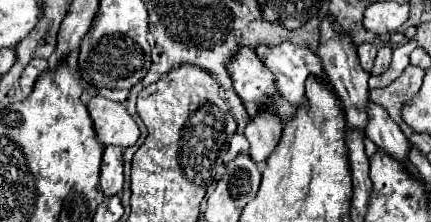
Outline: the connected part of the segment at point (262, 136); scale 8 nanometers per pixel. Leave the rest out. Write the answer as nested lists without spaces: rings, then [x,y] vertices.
[[[257,112],[257,116],[247,124],[245,136],[251,144],[249,156],[255,164],[263,164],[271,156],[281,138],[281,130],[283,124],[273,112]]]

